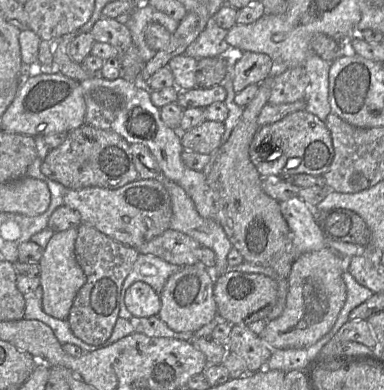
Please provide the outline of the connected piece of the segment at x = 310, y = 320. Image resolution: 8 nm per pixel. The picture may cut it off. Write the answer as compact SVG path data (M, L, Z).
M330 247L300 255L288 276L288 291L283 312L267 321L261 339L273 350L307 348L325 336L335 324L346 301L342 275L346 260Z

